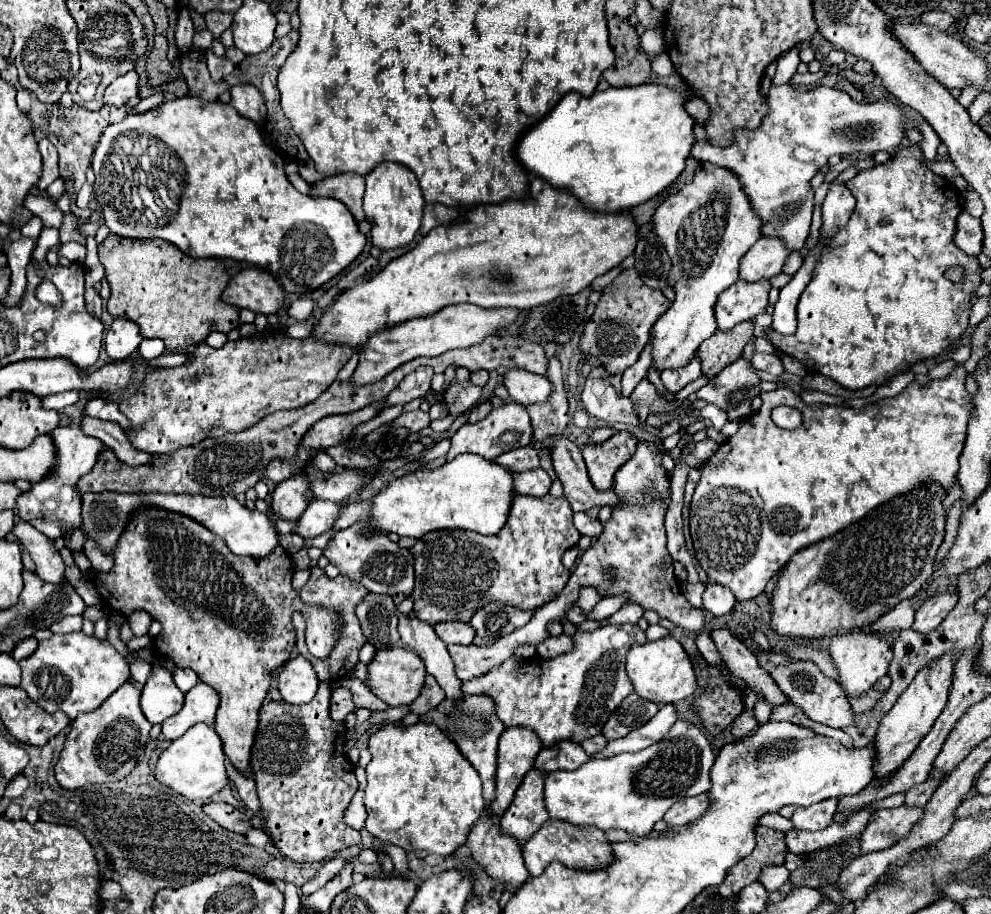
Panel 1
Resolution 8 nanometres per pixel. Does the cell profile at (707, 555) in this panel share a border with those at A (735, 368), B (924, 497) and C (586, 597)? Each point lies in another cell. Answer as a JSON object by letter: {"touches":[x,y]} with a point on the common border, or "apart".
{"A":{"touches":[746,417]},"B":{"touches":[860,519]},"C":"apart"}

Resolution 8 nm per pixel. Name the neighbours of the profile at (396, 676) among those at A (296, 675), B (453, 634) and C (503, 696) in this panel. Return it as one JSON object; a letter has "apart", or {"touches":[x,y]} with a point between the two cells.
{"A":"apart","B":"apart","C":"apart"}

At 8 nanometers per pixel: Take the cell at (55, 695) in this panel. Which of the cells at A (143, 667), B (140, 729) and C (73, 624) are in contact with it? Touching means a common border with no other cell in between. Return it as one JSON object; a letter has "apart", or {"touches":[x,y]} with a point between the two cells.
{"A":{"touches":[129,669]},"B":{"touches":[101,704]},"C":{"touches":[66,633]}}

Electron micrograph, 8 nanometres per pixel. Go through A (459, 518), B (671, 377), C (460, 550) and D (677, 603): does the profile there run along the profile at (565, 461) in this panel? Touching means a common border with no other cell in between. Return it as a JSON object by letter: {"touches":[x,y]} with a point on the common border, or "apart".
{"A":"apart","B":"apart","C":{"touches":[569,503]},"D":{"touches":[619,498]}}

